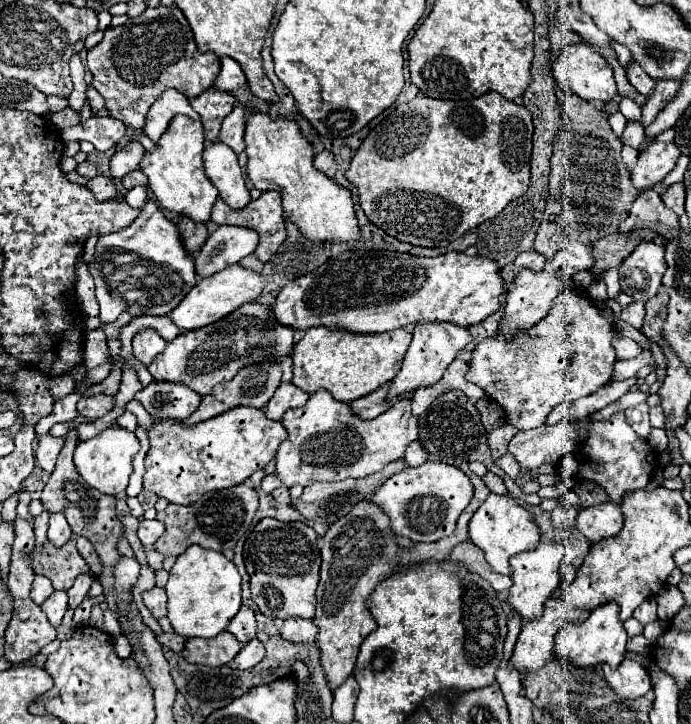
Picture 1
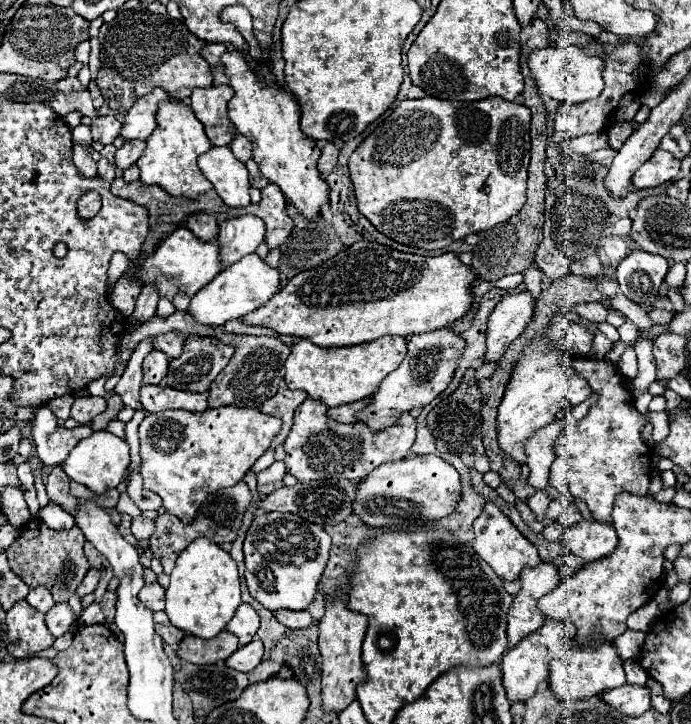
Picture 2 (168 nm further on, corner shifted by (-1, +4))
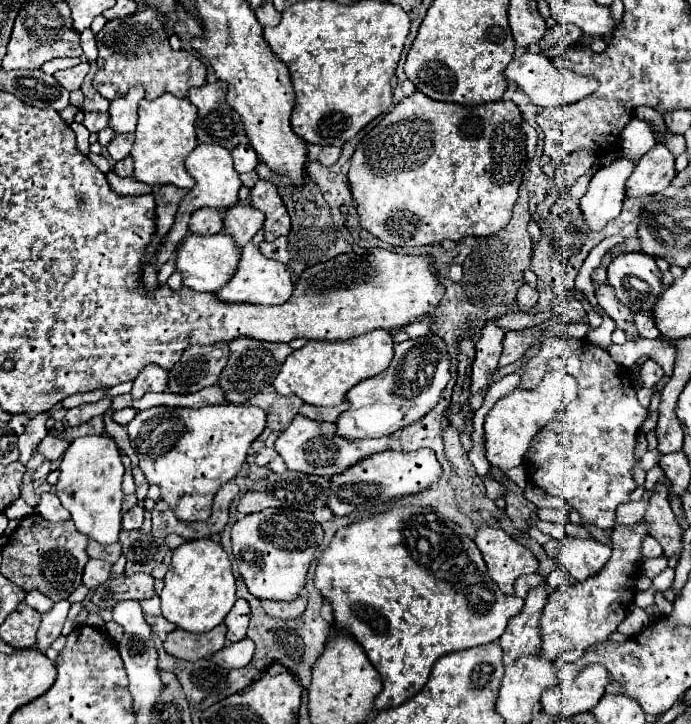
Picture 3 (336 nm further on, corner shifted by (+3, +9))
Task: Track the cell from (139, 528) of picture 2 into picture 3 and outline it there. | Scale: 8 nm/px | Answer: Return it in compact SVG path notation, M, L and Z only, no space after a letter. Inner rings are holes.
M140 505L132 507L124 517L122 517L122 529L140 529L144 523L144 509Z

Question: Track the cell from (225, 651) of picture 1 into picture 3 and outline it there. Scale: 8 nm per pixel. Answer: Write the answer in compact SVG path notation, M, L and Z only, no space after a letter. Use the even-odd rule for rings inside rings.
M218 625L208 633L190 633L184 629L176 629L164 639L166 653L186 661L212 657L224 645L226 645L226 625Z

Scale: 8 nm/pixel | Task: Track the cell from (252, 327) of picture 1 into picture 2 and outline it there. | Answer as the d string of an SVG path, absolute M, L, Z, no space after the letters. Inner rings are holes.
M190 336L184 344L184 354L170 362L164 384L176 390L206 392L214 378L226 368L232 354L232 346L220 340Z

